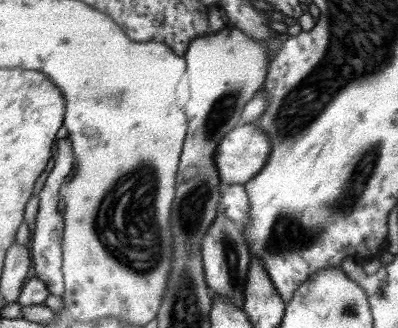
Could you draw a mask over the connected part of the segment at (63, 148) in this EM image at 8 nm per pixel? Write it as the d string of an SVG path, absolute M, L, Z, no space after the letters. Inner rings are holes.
M68 136L60 140L58 144L58 156L50 176L46 178L46 184L42 186L38 194L38 213L36 213L35 227L31 235L31 243L28 246L32 253L32 262L36 278L46 284L48 291L57 297L65 293L65 282L63 280L62 264L62 244L64 220L62 217L61 200L59 199L59 188L66 183L66 176L70 176L72 167L75 164L74 152L72 152L72 142Z

